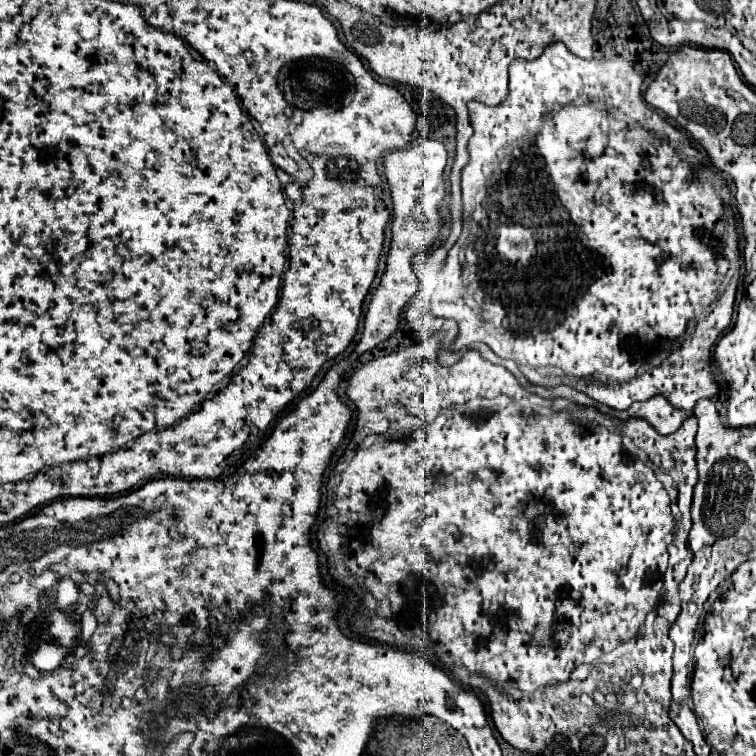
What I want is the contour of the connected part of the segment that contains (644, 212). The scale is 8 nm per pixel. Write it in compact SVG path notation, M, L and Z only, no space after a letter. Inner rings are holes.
M564 44L548 46L546 52L532 62L516 60L510 66L510 94L500 106L492 108L480 102L470 102L468 106L474 136L468 142L470 162L462 170L462 202L464 202L462 238L459 238L448 252L438 280L434 281L434 274L430 273L430 265L426 265L425 269L424 252L414 256L412 266L418 276L418 292L424 292L422 296L430 294L431 314L458 322L460 334L454 344L454 350L468 346L472 342L484 342L500 358L516 360L522 366L524 376L532 384L546 384L546 386L568 384L588 394L596 402L616 410L626 410L632 402L644 402L656 394L666 396L676 408L690 410L696 406L698 400L718 394L718 386L712 376L712 348L716 346L718 336L730 326L732 306L734 306L732 292L736 292L736 286L732 286L730 280L726 278L730 270L730 262L724 256L724 246L726 246L724 238L728 226L726 222L732 220L726 218L726 208L731 207L732 196L724 179L718 184L717 190L714 188L718 174L712 170L708 156L702 154L698 148L690 146L678 128L674 128L668 120L660 118L644 102L640 92L642 82L644 76L634 68L634 64L630 64L620 56L612 60L582 60L572 56Z

